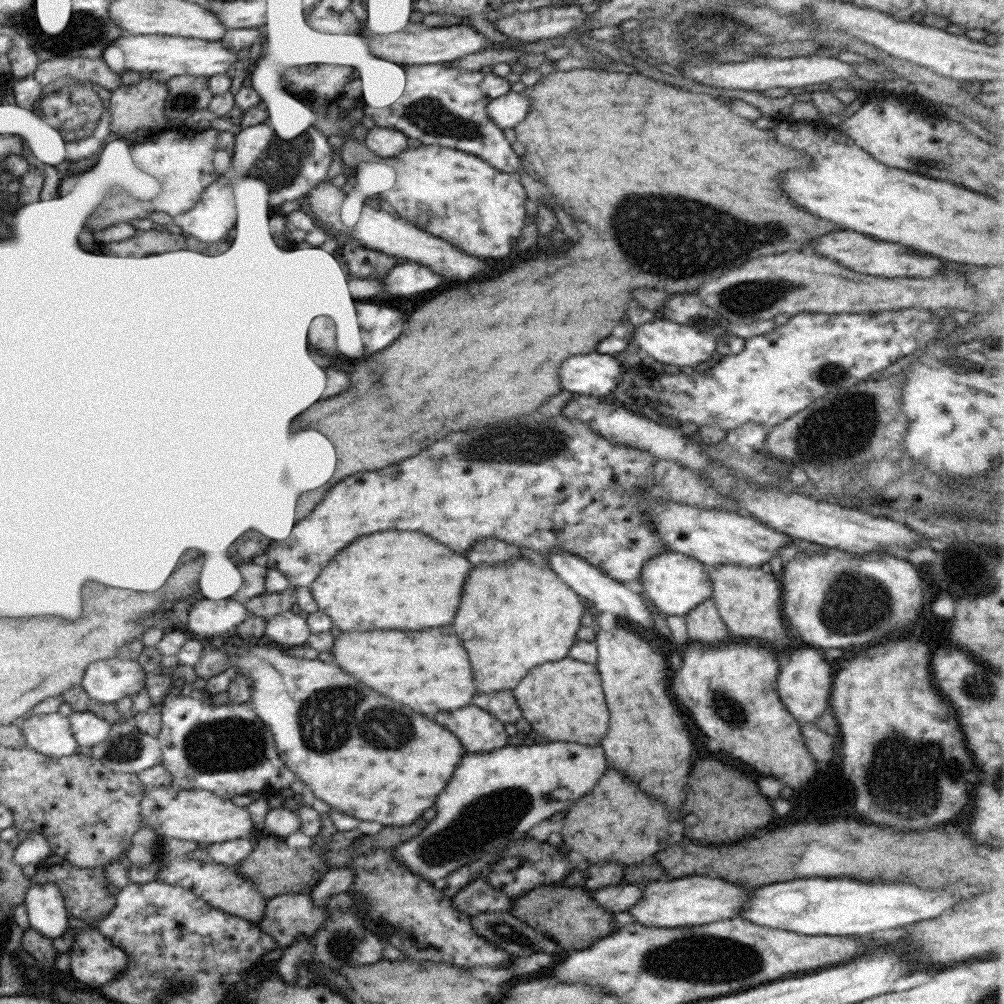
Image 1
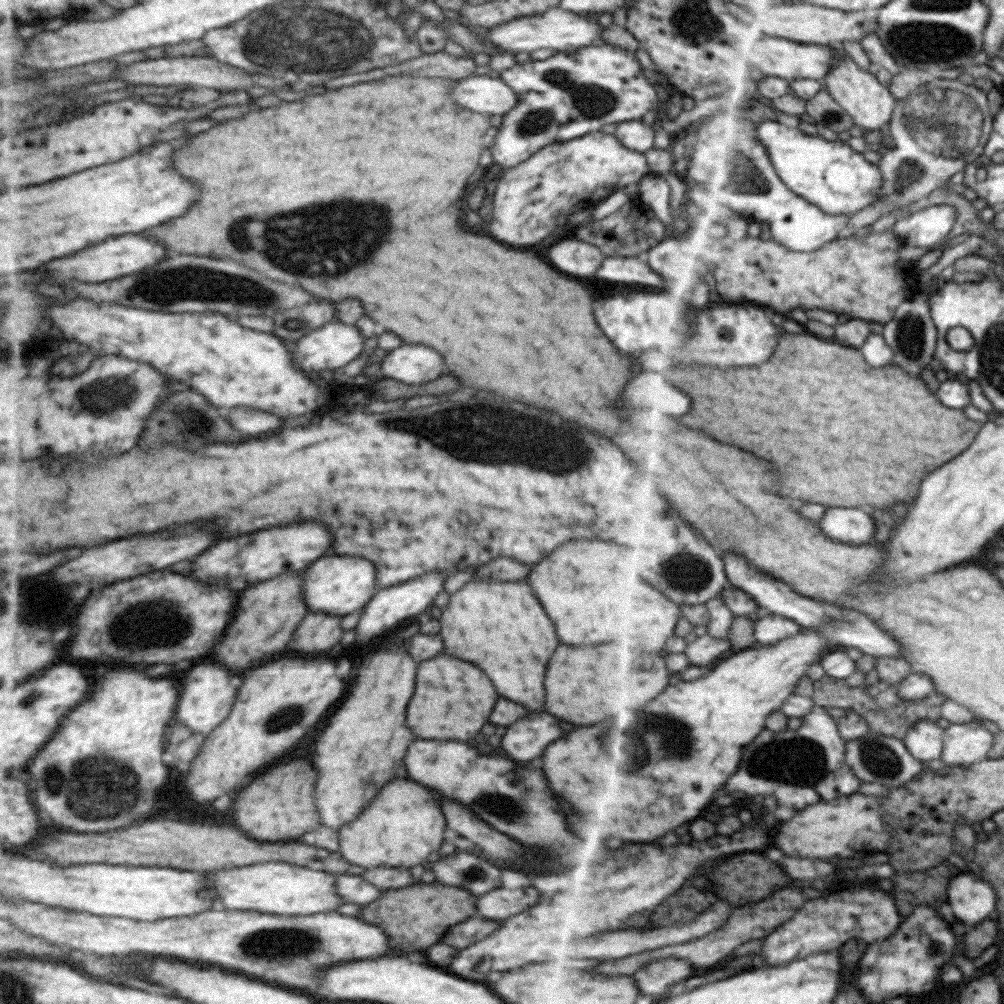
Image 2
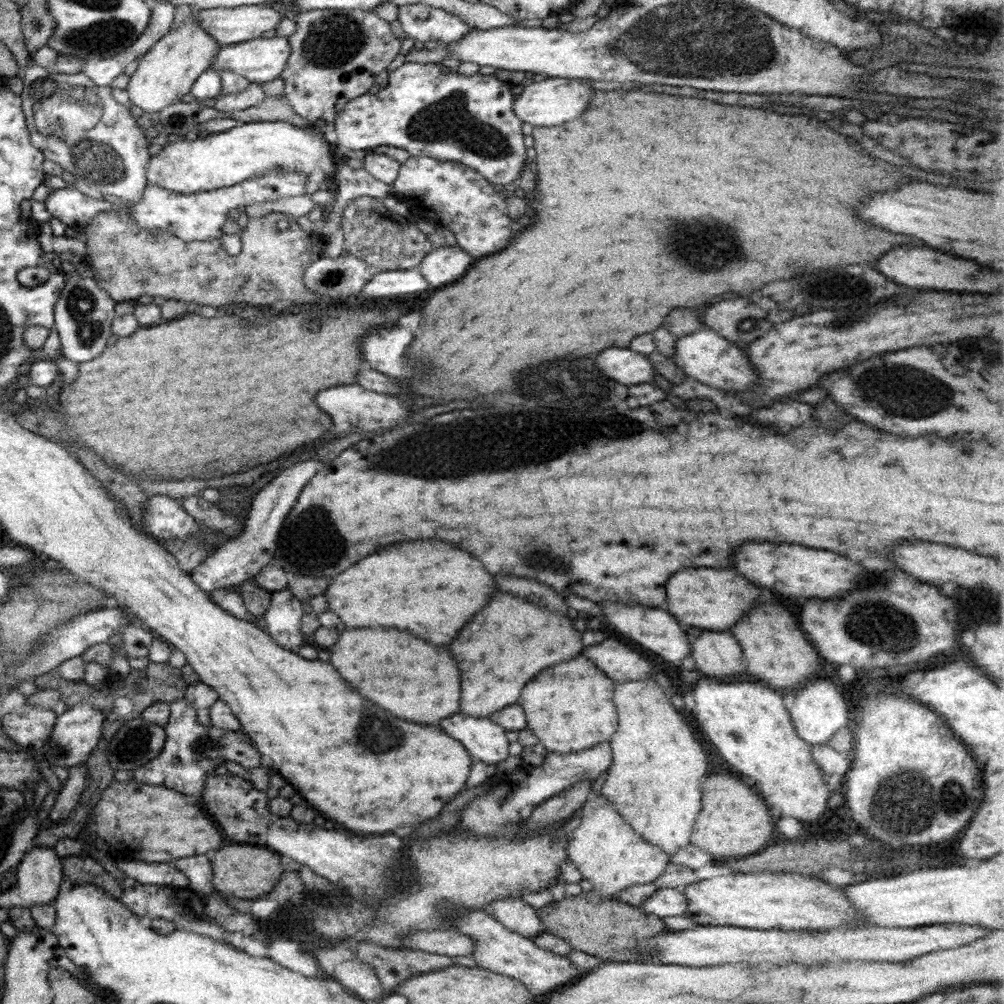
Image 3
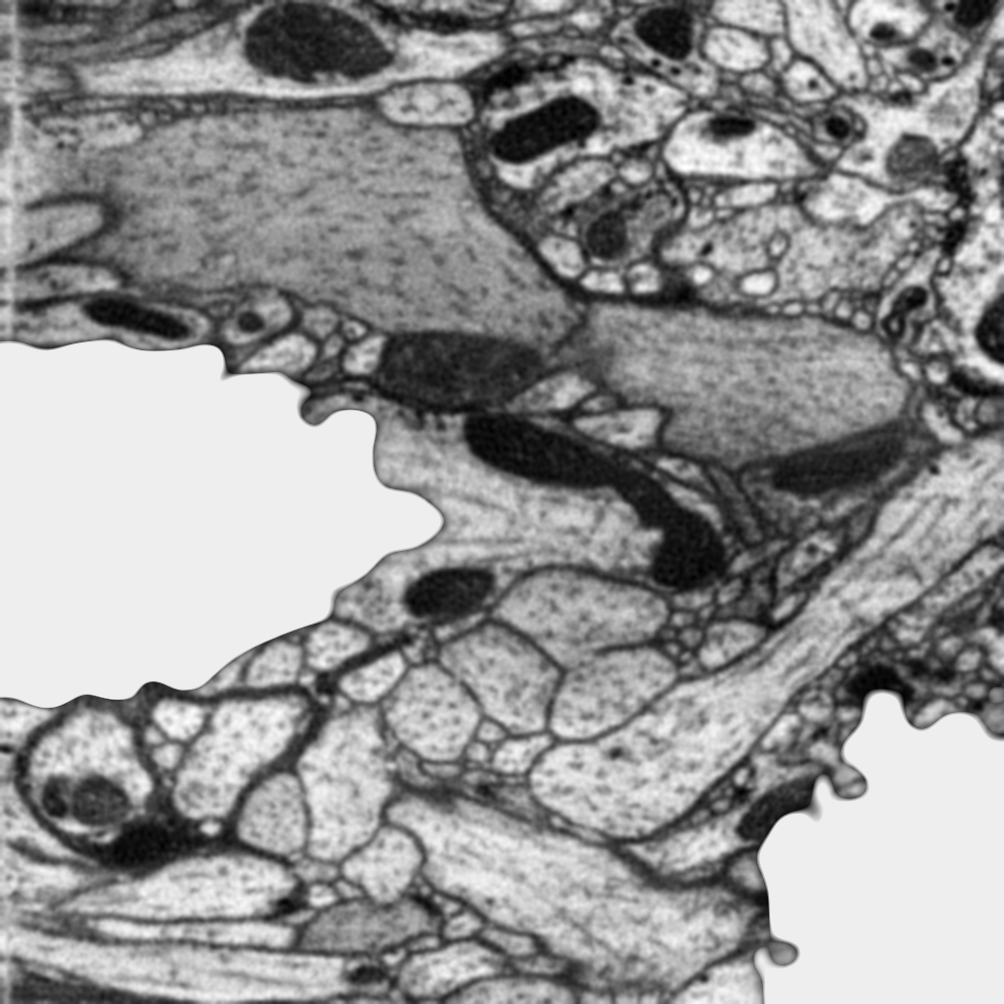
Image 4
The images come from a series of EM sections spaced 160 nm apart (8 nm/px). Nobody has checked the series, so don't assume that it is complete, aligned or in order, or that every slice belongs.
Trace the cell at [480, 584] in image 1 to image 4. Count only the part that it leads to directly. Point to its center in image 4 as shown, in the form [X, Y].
[512, 681]

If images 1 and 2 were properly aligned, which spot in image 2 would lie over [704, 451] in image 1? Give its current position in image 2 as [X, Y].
[320, 447]

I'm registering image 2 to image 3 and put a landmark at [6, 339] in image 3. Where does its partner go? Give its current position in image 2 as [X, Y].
[984, 361]

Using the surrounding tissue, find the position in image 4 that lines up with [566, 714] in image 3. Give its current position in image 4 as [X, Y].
[439, 722]

